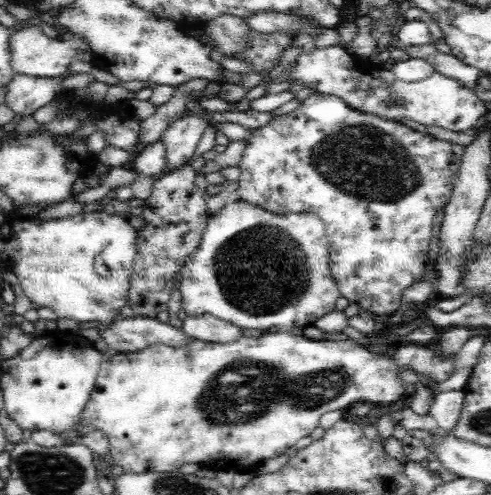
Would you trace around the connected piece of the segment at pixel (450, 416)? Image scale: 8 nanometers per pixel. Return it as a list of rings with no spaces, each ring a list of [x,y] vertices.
[[[463,389],[434,395],[431,407],[429,408],[429,414],[436,420],[438,428],[451,432],[452,427],[458,420],[464,399]]]

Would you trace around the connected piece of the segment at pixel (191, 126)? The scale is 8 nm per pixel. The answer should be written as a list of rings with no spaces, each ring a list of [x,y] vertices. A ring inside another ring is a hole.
[[[188,114],[174,120],[164,130],[160,138],[166,143],[166,157],[168,157],[168,164],[164,171],[182,167],[190,161],[206,127],[206,121],[195,114]]]

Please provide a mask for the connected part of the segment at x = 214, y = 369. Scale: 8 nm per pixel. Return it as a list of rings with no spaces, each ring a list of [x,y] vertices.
[[[274,332],[274,334],[264,334],[260,338],[252,338],[242,336],[236,342],[228,342],[220,344],[216,342],[204,342],[195,339],[188,346],[180,346],[180,348],[170,348],[164,344],[154,344],[144,348],[144,350],[136,352],[121,352],[116,353],[108,358],[102,358],[100,362],[100,370],[96,376],[95,384],[92,387],[89,399],[83,406],[82,412],[77,424],[77,436],[81,440],[90,432],[102,431],[109,440],[110,452],[114,464],[118,464],[123,468],[126,474],[146,474],[146,472],[174,472],[184,466],[184,464],[197,464],[199,466],[207,466],[213,469],[234,470],[234,471],[255,471],[259,464],[278,458],[282,454],[286,454],[288,448],[295,446],[300,438],[306,438],[318,428],[320,417],[331,410],[341,409],[345,411],[349,407],[354,407],[360,402],[372,404],[386,404],[398,398],[407,395],[404,389],[404,383],[398,379],[398,372],[402,367],[409,367],[414,371],[420,379],[425,383],[428,381],[428,386],[445,380],[450,377],[454,367],[453,360],[439,360],[438,353],[432,349],[424,349],[414,347],[414,345],[398,344],[398,350],[394,351],[392,356],[376,356],[368,352],[363,346],[356,344],[352,339],[346,338],[340,341],[335,340],[312,340],[306,336],[292,336],[288,332]]]

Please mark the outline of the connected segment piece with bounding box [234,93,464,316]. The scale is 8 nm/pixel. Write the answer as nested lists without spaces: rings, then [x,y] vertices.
[[[312,93],[301,100],[298,107],[291,112],[273,118],[264,126],[249,129],[243,141],[245,145],[237,164],[240,168],[240,176],[237,180],[238,188],[235,190],[234,199],[272,213],[310,212],[318,215],[325,224],[329,243],[328,269],[330,269],[330,277],[338,288],[340,297],[348,299],[350,303],[356,303],[360,309],[369,311],[373,316],[394,315],[395,311],[398,311],[402,306],[403,292],[411,285],[423,282],[427,276],[427,261],[430,260],[429,246],[433,239],[432,222],[438,214],[445,212],[446,203],[451,199],[453,184],[457,179],[464,148],[446,141],[436,140],[432,134],[423,135],[401,121],[386,120],[375,114],[352,108],[346,104],[345,100],[337,96],[326,96],[318,93]]]

